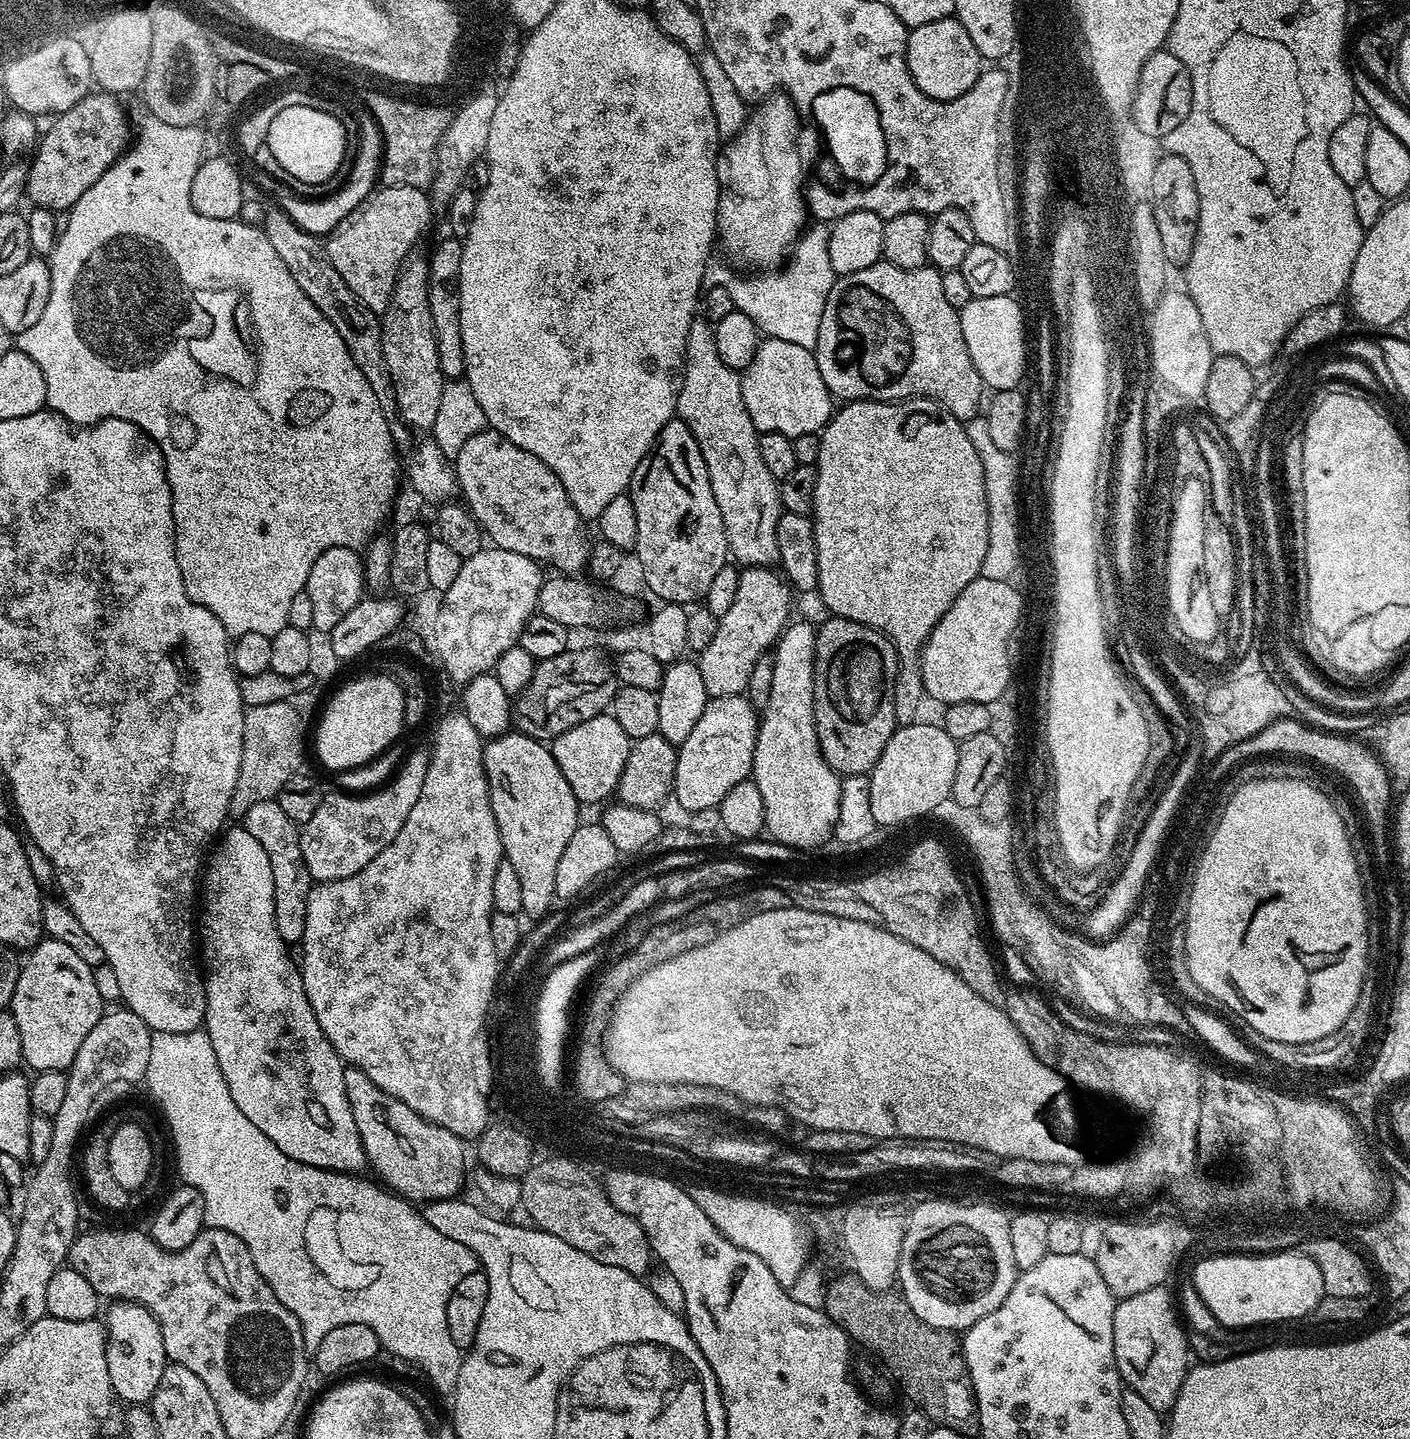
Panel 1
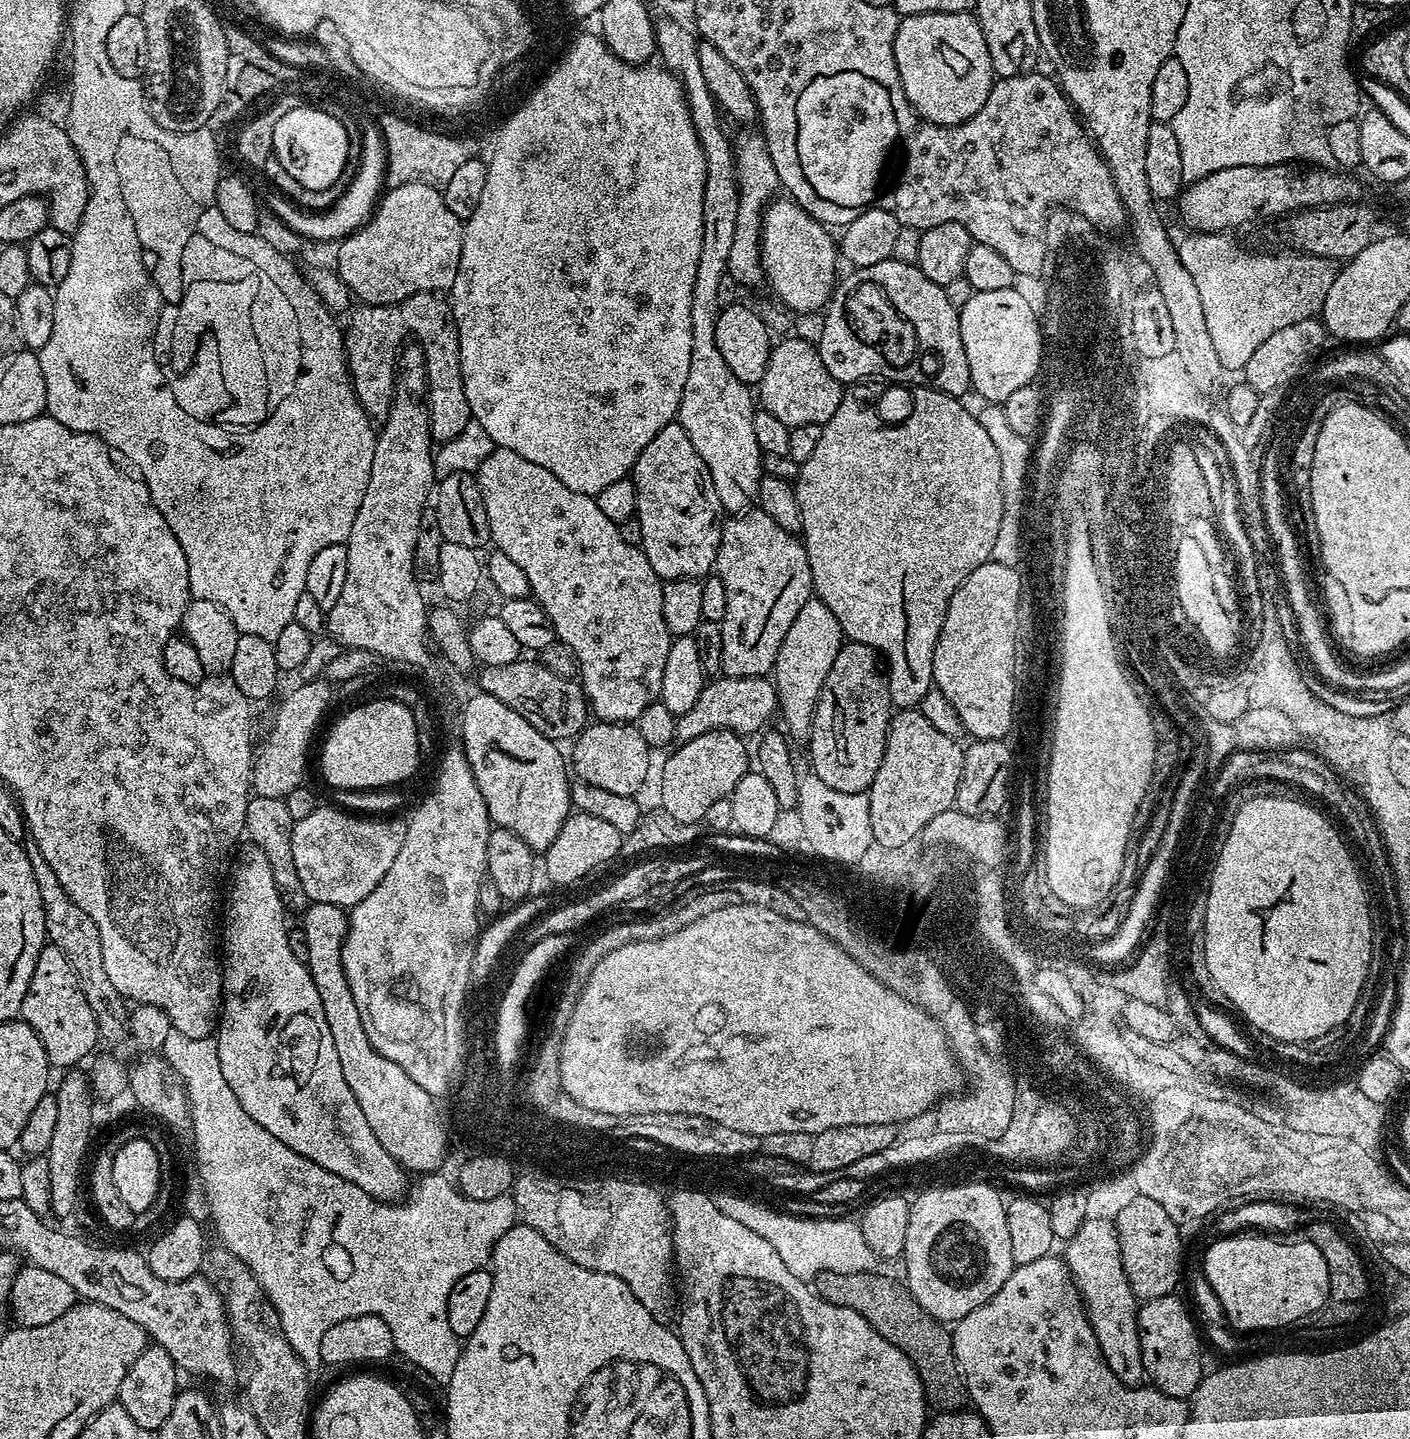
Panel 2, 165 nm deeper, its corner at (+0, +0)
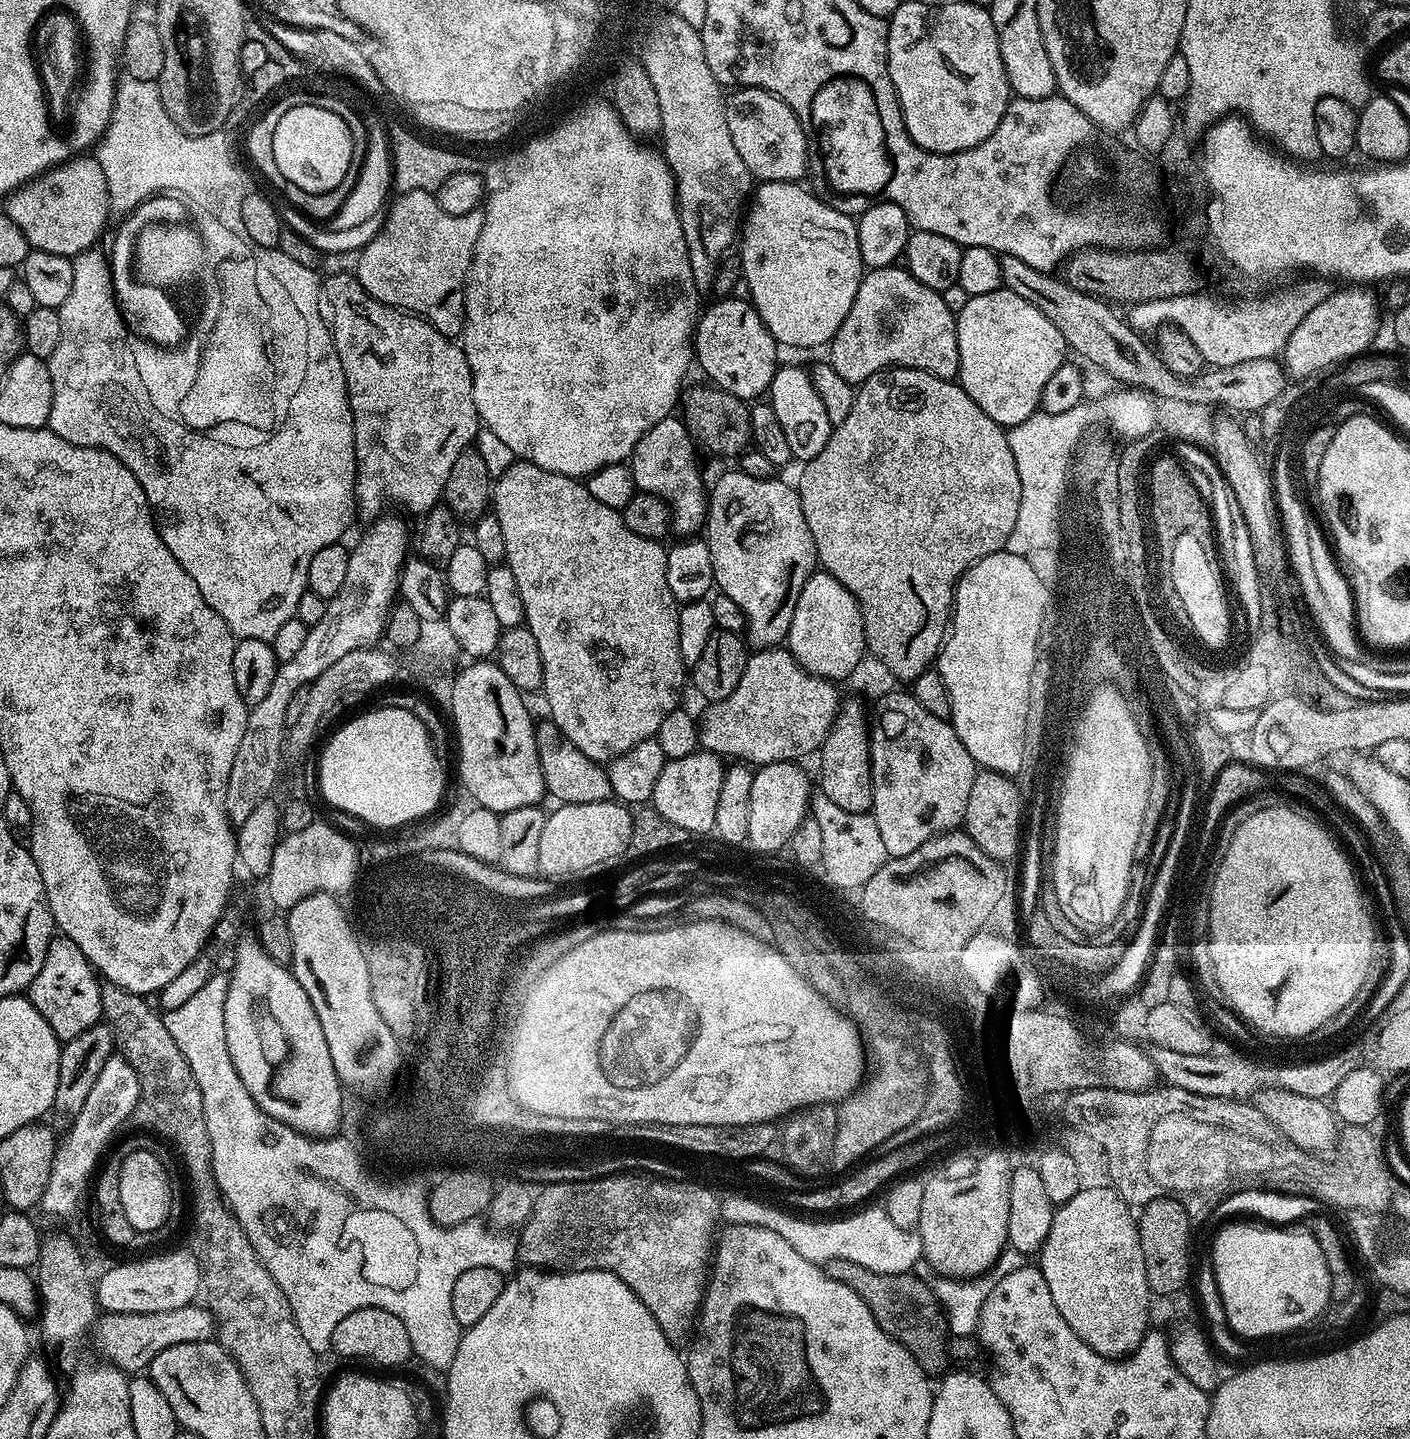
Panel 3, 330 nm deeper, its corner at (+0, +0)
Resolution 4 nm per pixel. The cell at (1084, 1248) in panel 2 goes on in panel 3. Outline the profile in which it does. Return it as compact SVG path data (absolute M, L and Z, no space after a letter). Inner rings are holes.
M1081 1187L1070 1202L1059 1205L1038 1259L1046 1286L1050 1286L1050 1298L1070 1330L1103 1357L1124 1359L1131 1355L1150 1326L1152 1291L1146 1278L1139 1223L1115 1187Z

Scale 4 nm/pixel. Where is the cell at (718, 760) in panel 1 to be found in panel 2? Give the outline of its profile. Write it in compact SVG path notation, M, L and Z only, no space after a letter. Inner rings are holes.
M710 730L690 742L680 744L677 752L664 764L660 772L659 807L681 822L703 821L706 810L720 799L728 799L738 778L750 770L750 748L730 730Z

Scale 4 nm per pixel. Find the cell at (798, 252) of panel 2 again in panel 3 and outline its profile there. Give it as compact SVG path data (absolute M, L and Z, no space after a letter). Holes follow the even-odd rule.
M769 180L763 181L755 189L740 231L740 247L742 246L742 254L740 253L741 275L747 282L747 286L750 287L749 301L776 342L783 347L786 345L792 348L814 348L831 343L833 337L836 336L842 322L845 321L847 314L850 312L850 307L853 306L854 298L857 297L858 286L861 285L861 278L866 269L861 262L861 248L858 246L855 219L847 213L838 211L835 205L826 204L802 187L804 186L797 181L774 182Z

